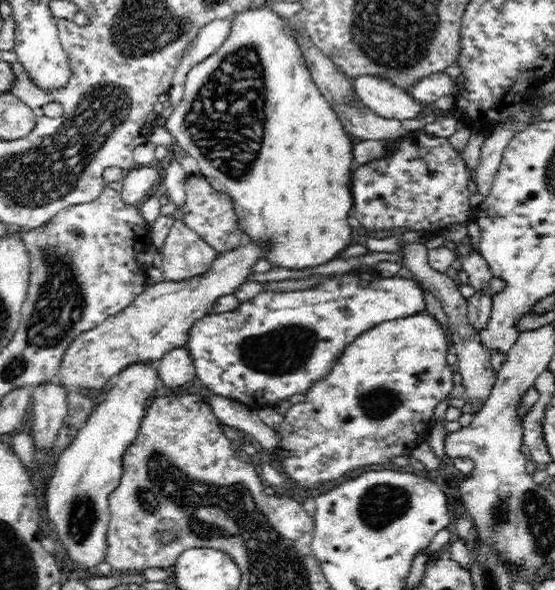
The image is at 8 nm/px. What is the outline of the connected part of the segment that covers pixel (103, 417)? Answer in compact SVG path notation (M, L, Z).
M132 363L122 369L114 378L114 385L108 390L104 401L94 406L92 415L77 431L72 443L65 447L58 455L54 474L47 483L46 511L50 521L54 522L54 529L58 539L65 546L67 558L75 564L84 567L97 567L106 559L106 536L108 533L109 501L108 495L118 487L122 477L122 457L128 446L138 435L144 409L148 399L159 385L160 379L155 363Z

